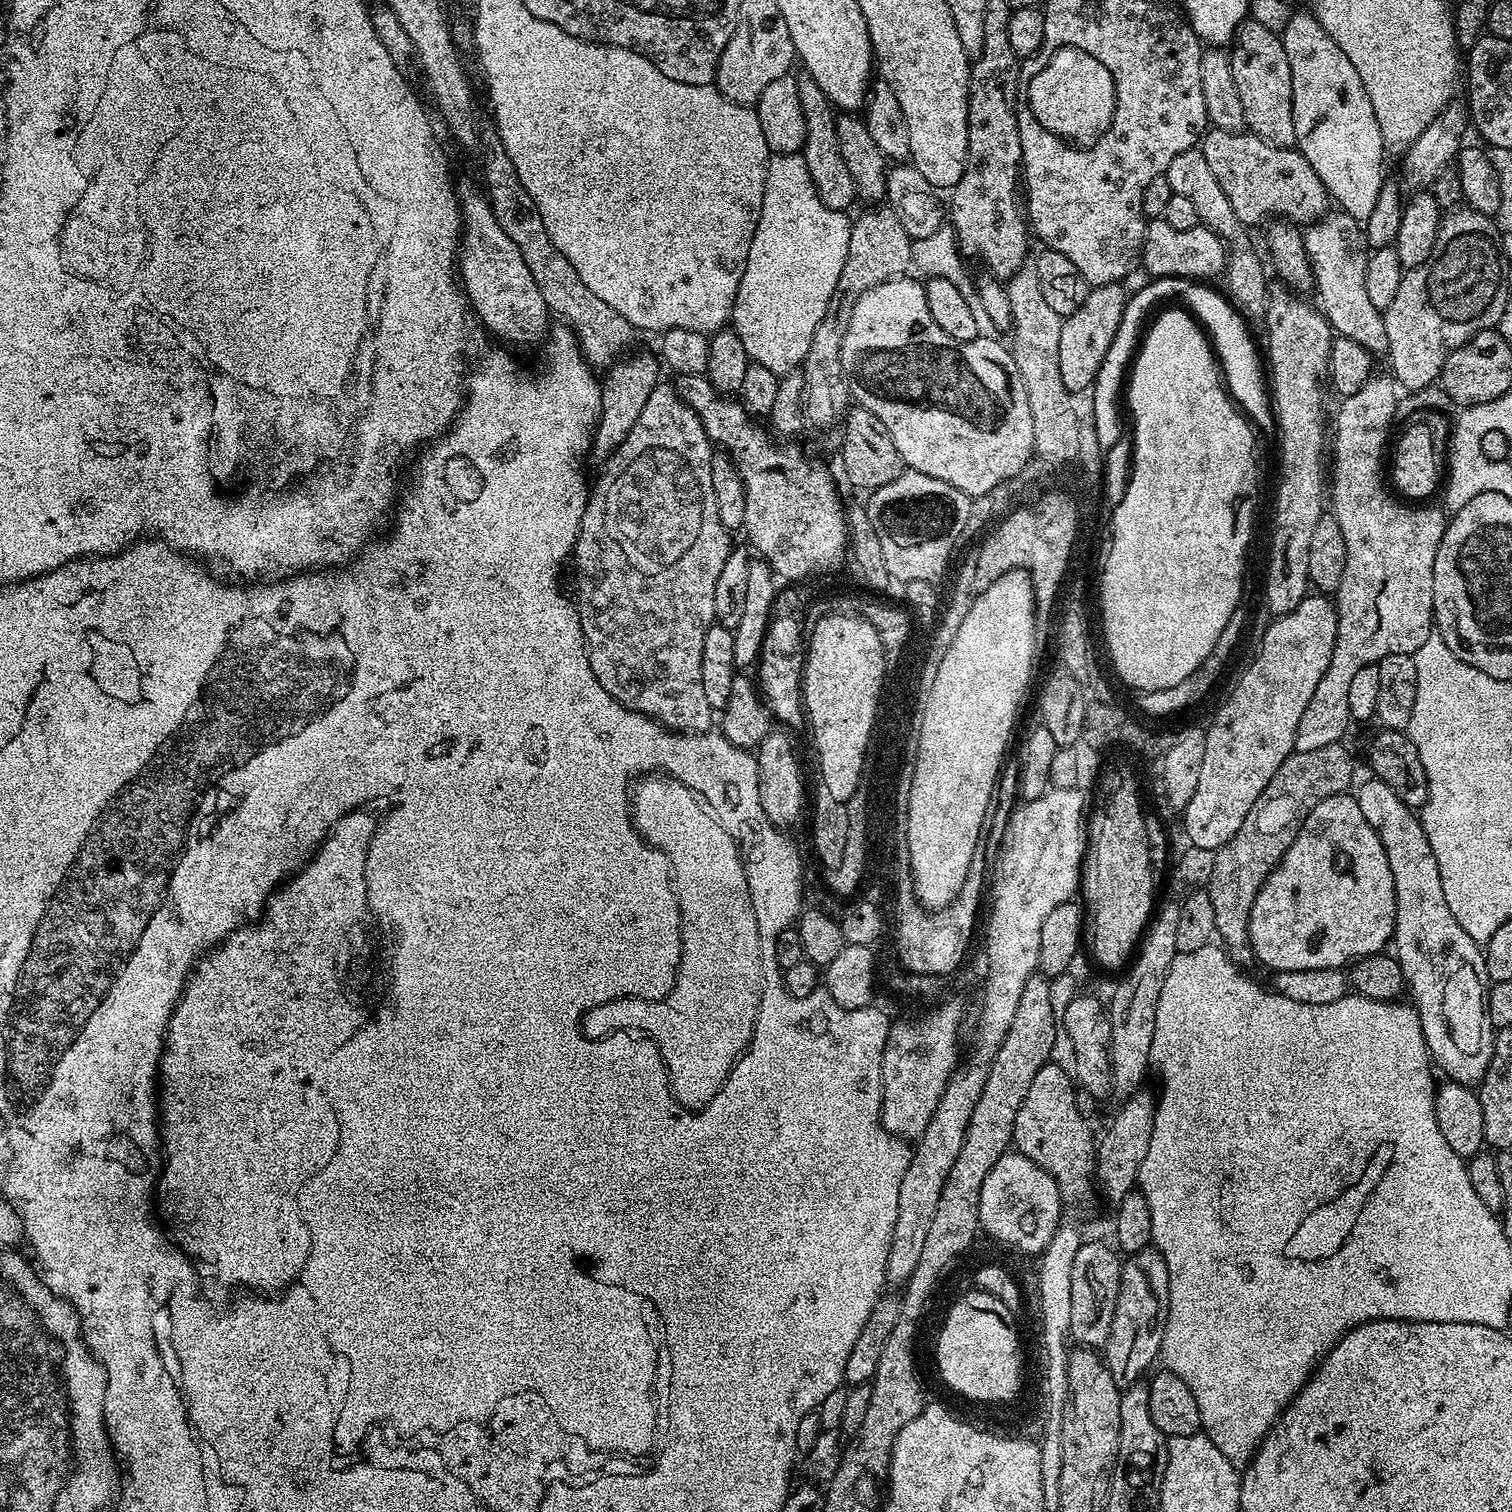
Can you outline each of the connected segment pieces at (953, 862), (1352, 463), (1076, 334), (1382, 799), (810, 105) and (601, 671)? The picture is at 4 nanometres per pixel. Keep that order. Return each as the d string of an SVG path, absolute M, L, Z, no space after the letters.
M1022 568L1002 574L985 592L979 593L976 600L967 608L965 617L954 640L945 652L934 677L934 684L925 702L922 714L920 740L917 742L916 761L913 766L913 780L909 790L907 842L909 846L909 866L912 868L913 890L916 898L924 908L935 910L944 908L956 900L959 891L966 882L967 870L974 857L977 842L982 838L984 819L988 816L988 803L992 800L992 791L996 788L996 775L1000 772L1000 763L1004 760L1004 751L1008 748L1008 739L1012 736L1012 723L1016 720L1016 711L1020 708L1020 699L1028 688L1028 679L1032 676L1032 655L1036 652L1036 599L1032 593L1032 579Z
M1373 374L1357 392L1339 401L1340 409L1336 412L1336 437L1330 440L1330 512L1338 518L1342 538L1346 538L1346 570L1342 570L1342 582L1334 593L1338 634L1332 661L1326 674L1322 674L1322 682L1318 682L1314 690L1314 698L1310 698L1310 706L1306 706L1306 714L1302 714L1302 722L1298 722L1294 738L1294 749L1298 752L1341 743L1345 739L1344 731L1350 725L1350 702L1346 702L1350 678L1354 678L1362 666L1379 664L1386 654L1415 654L1418 646L1422 646L1434 631L1434 558L1442 542L1445 509L1440 506L1409 506L1404 502L1395 504L1388 497L1389 489L1384 489L1376 477L1376 452L1372 449L1376 392L1392 392L1397 388L1391 375Z
M1108 283L1089 289L1082 306L1063 319L1058 358L1062 382L1068 392L1079 394L1080 391L1084 389L1087 391L1093 385L1108 346L1112 344L1116 330L1122 322L1128 299L1128 292L1123 288L1121 283Z
M1368 778L1368 781L1355 789L1354 795L1358 802L1358 810L1362 810L1362 815L1366 817L1366 822L1370 822L1370 826L1376 829L1380 835L1382 846L1386 850L1386 858L1390 862L1390 874L1394 874L1394 886L1396 887L1396 930L1394 933L1394 955L1396 961L1400 963L1400 969L1404 975L1405 985L1412 988L1411 999L1414 1001L1416 1013L1420 1015L1420 1025L1422 1026L1422 1034L1426 1038L1426 1046L1428 1047L1429 1057L1434 1061L1435 1067L1445 1072L1447 1079L1456 1084L1465 1084L1467 1086L1479 1085L1480 1079L1486 1074L1486 1066L1490 1066L1490 1054L1492 1053L1492 1037L1494 1029L1490 1018L1488 1017L1488 1006L1486 1003L1486 985L1489 983L1488 971L1484 965L1484 954L1481 945L1474 942L1474 938L1470 938L1470 934L1466 934L1466 930L1462 930L1462 926L1458 926L1458 922L1454 918L1454 914L1450 914L1450 906L1446 906L1446 894L1442 890L1442 878L1438 874L1438 862L1434 858L1434 854L1430 850L1430 842L1424 833L1424 825L1421 824L1419 815L1409 805L1398 798L1398 794L1394 794L1394 790L1390 790L1390 786L1386 786L1386 782L1375 778Z
M806 71L795 73L798 86L798 102L802 102L802 118L806 118L806 138L802 155L806 162L806 170L810 170L810 178L814 182L814 190L818 190L818 198L826 202L834 210L844 212L857 199L854 178L850 178L850 170L842 159L842 149L838 146L838 130L836 129L837 113L834 106L822 94L818 82Z
M661 382L657 384L650 394L650 398L646 398L646 406L642 406L642 414L638 414L638 422L634 422L634 426L630 426L630 434L626 434L626 438L622 438L622 442L612 451L611 456L603 461L601 468L604 469L601 470L600 477L594 480L594 483L591 485L588 501L586 502L586 510L582 514L580 532L576 535L576 547L574 549L574 561L576 560L576 596L574 595L574 603L576 605L576 612L580 616L580 625L584 631L584 643L588 646L588 657L590 658L590 666L594 670L594 678L598 678L598 682L602 682L605 690L622 706L626 706L635 712L640 712L643 716L652 717L652 719L664 725L665 728L671 728L673 732L707 732L714 724L714 709L710 706L710 702L706 702L706 693L702 691L702 641L706 638L706 630L716 619L714 614L714 586L718 583L718 574L722 574L722 566L726 566L726 558L733 550L734 541L728 537L731 536L730 530L726 526L722 526L722 522L718 518L718 506L714 502L714 481L710 479L710 466L712 465L713 455L714 445L709 440L706 430L702 426L702 422L695 410L677 394L675 387L671 383Z

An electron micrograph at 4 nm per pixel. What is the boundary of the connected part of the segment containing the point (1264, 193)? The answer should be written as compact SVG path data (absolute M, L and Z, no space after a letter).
M1213 127L1205 132L1198 147L1214 178L1218 178L1222 194L1230 198L1234 214L1245 226L1260 224L1267 216L1307 226L1329 211L1330 197L1322 178L1314 174L1314 166L1296 148L1270 146L1247 130L1231 132Z

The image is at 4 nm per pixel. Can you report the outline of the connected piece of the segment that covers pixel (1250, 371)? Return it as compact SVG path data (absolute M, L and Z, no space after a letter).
M1160 276L1164 282L1164 290L1176 290L1181 305L1193 316L1204 329L1209 343L1213 347L1221 369L1222 378L1231 396L1240 410L1251 420L1251 423L1260 431L1273 433L1275 420L1272 416L1271 397L1266 372L1262 370L1264 362L1254 344L1254 340L1246 326L1245 317L1238 308L1220 291L1210 288L1211 285L1178 279L1176 276Z

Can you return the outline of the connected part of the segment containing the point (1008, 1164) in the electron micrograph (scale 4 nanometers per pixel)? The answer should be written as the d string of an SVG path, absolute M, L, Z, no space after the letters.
M1009 1150L1002 1158L998 1158L998 1162L994 1162L994 1170L990 1170L982 1182L978 1206L980 1228L983 1235L985 1232L993 1236L997 1245L1009 1240L1009 1249L1017 1249L1036 1258L1046 1250L1050 1238L1054 1238L1062 1223L1060 1206L1062 1199L1054 1178L1030 1158L1017 1150Z

